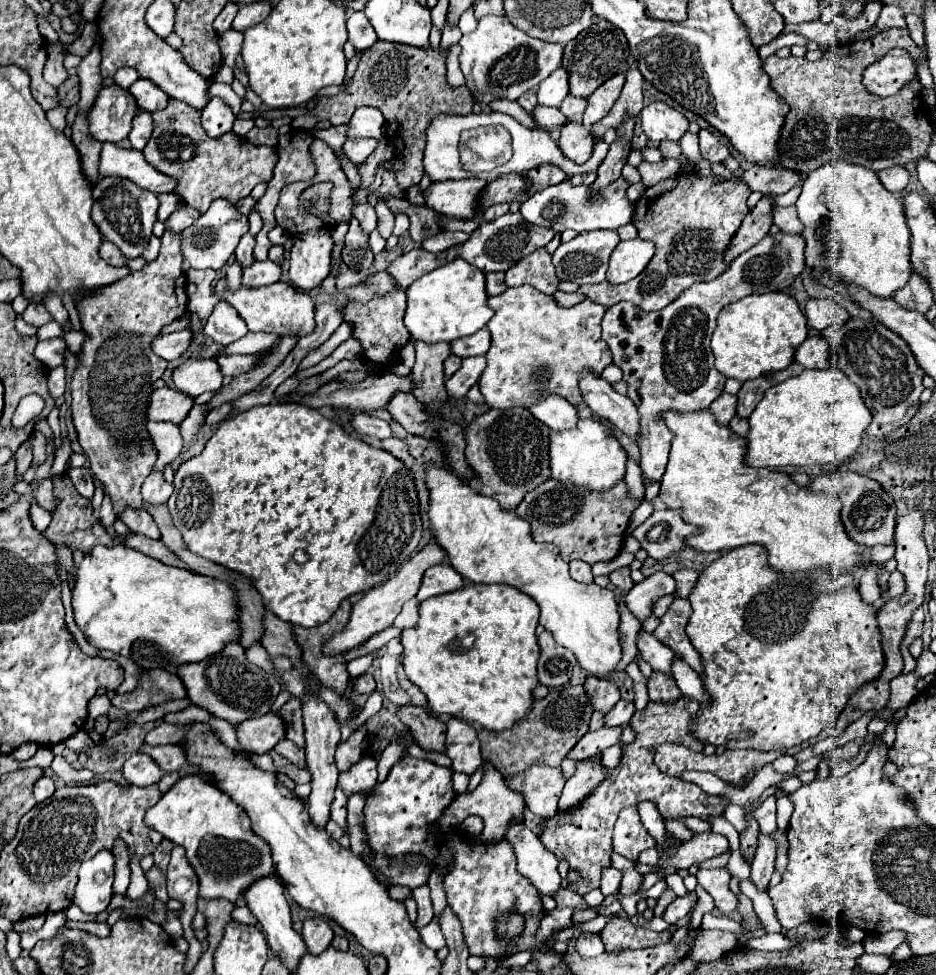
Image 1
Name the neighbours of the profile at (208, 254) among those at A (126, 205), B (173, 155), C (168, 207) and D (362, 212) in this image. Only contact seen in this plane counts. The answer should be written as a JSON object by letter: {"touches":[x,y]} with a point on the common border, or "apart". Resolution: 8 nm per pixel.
{"A":"apart","B":{"touches":[217,198]},"C":"apart","D":"apart"}

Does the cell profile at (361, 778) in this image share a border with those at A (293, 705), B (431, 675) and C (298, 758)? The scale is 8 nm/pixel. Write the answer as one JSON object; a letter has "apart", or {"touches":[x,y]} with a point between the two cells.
{"A":"apart","B":"apart","C":"apart"}

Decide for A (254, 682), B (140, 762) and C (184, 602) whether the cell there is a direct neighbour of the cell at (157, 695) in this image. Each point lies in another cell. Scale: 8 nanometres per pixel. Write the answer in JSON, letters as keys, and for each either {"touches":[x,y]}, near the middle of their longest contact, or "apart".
{"A":{"touches":[183,683]},"B":"apart","C":{"touches":[159,667]}}

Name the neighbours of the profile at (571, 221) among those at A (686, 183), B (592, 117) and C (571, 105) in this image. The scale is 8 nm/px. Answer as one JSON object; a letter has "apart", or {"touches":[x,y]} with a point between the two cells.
{"A":{"touches":[632,213]},"B":"apart","C":"apart"}

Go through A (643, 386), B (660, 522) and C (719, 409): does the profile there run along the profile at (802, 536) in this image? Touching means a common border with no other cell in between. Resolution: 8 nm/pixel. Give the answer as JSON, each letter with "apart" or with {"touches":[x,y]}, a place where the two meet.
{"A":{"touches":[672,432]},"B":{"touches":[686,522]},"C":{"touches":[715,420]}}

